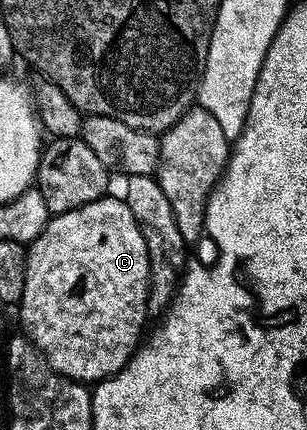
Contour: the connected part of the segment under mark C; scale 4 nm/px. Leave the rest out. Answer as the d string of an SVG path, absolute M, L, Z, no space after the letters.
M113 195L101 197L99 201L88 203L79 209L73 209L67 213L51 216L46 229L39 237L28 245L26 254L26 278L24 279L24 295L20 302L22 309L22 325L25 336L32 342L35 350L40 354L47 366L58 376L67 381L79 383L97 383L126 368L130 358L134 356L143 340L142 328L146 325L146 309L150 305L150 260L148 259L148 247L144 243L144 235L127 207L125 200L118 201Z

